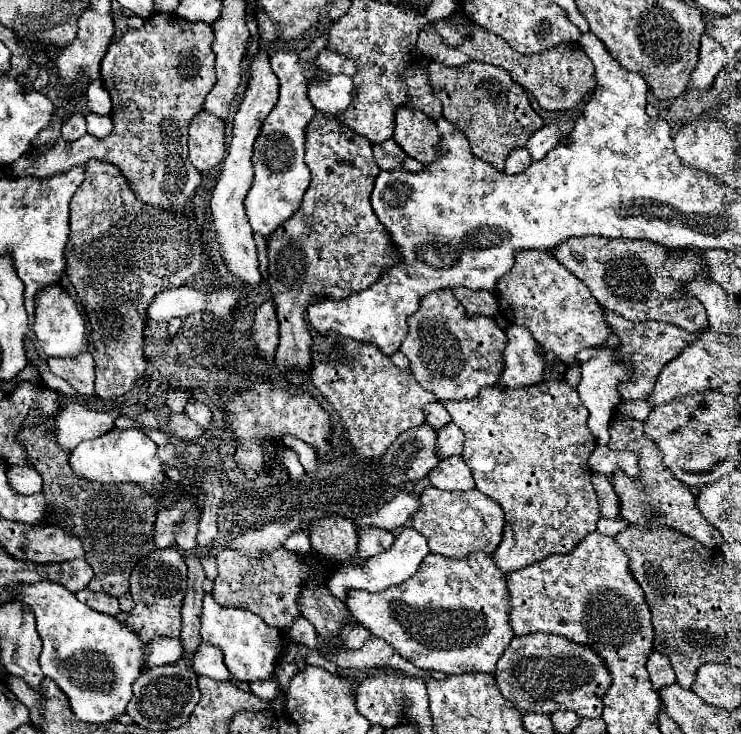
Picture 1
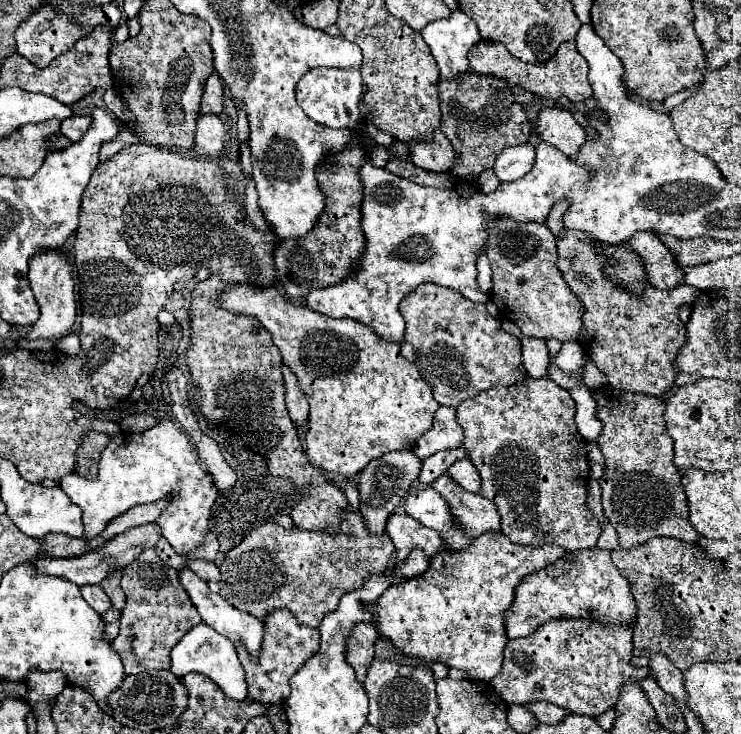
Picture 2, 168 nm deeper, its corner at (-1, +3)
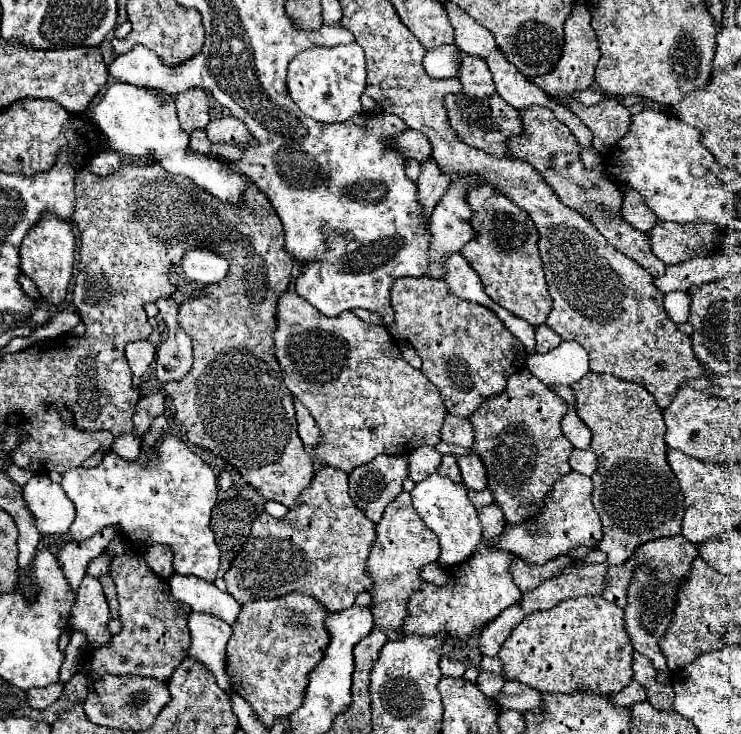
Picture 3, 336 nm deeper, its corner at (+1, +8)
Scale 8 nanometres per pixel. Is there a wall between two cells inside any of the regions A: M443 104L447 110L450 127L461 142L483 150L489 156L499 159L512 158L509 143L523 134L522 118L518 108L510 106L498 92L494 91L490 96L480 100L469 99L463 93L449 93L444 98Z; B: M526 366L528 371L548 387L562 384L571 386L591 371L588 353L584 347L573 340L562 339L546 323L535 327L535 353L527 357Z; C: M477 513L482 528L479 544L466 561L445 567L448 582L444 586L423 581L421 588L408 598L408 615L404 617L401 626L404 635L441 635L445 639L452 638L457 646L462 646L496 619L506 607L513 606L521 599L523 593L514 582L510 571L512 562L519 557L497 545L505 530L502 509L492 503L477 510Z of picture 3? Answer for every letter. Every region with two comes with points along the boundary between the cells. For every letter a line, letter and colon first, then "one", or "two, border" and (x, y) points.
A: one
B: two, border (562, 339), (559, 344), (547, 352), (535, 353)
C: one

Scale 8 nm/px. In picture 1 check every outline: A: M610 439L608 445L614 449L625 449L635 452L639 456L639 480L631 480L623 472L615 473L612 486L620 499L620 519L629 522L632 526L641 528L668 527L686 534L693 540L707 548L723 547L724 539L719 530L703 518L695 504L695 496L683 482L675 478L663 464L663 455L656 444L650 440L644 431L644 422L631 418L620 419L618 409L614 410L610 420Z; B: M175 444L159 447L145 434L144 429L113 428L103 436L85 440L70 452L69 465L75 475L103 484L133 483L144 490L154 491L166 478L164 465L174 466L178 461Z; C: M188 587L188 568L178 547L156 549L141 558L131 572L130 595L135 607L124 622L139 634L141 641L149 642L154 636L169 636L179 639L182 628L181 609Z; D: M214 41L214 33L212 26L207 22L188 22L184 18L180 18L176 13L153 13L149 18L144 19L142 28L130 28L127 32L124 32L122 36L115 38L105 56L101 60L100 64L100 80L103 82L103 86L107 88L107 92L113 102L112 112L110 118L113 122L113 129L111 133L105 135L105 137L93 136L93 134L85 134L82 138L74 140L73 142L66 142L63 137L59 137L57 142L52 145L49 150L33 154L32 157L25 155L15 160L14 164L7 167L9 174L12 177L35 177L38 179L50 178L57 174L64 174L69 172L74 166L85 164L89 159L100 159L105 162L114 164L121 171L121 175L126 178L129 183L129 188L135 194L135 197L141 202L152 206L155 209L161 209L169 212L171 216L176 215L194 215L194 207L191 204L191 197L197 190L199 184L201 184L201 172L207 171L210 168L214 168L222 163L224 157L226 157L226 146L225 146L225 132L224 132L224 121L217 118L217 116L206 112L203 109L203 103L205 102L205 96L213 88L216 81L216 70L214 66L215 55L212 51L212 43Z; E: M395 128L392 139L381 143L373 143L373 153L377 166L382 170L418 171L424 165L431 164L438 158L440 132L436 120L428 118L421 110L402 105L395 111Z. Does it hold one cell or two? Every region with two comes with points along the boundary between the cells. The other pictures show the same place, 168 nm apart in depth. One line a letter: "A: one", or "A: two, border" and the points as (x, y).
A: one
B: one
C: one
D: two, border (202, 109), (190, 120), (187, 128), (187, 159), (199, 173)
E: two, border (391, 139), (412, 158), (423, 165)

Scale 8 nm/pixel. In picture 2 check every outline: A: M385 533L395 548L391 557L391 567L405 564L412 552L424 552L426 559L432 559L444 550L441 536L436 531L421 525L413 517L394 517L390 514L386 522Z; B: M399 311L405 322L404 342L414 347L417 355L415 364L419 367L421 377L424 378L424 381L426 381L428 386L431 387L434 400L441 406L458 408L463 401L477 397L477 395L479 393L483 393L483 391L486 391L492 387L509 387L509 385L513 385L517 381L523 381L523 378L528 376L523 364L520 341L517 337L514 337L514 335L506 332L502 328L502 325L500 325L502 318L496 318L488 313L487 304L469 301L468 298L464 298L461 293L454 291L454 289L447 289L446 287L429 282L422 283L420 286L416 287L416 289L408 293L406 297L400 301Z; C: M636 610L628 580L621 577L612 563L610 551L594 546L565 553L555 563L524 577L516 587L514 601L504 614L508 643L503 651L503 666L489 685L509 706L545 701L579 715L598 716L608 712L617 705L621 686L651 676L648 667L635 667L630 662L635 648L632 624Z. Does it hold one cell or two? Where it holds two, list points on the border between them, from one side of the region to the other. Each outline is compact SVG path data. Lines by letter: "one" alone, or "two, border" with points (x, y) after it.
A: one
B: one
C: two, border (631, 625), (608, 625), (591, 613), (578, 618), (549, 619), (527, 635), (508, 640)

